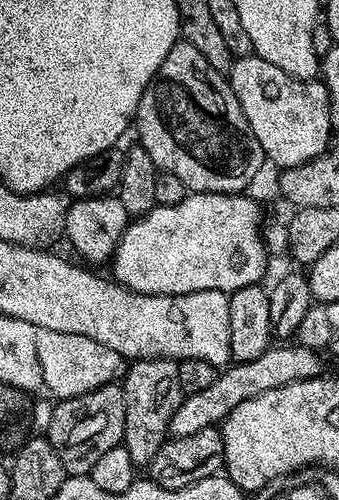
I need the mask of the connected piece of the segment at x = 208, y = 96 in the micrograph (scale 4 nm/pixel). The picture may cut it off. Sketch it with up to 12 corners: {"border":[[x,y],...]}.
{"border":[[186,40],[138,103],[137,143],[187,193],[264,165],[230,81]]}

